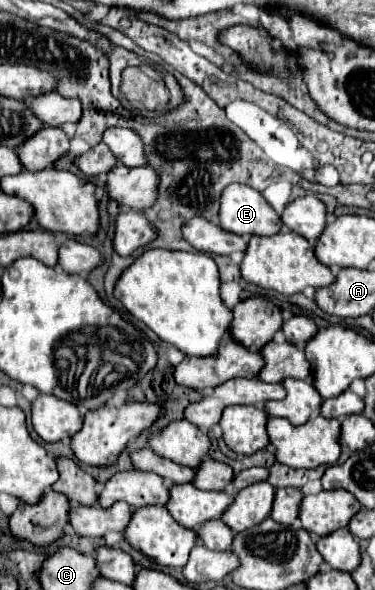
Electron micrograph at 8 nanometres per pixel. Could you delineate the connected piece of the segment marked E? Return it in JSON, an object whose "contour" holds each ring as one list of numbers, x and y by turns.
{"contour":[[231,183,221,195,219,223,235,235,271,237,283,229,281,217,263,199,259,191,247,185]]}

